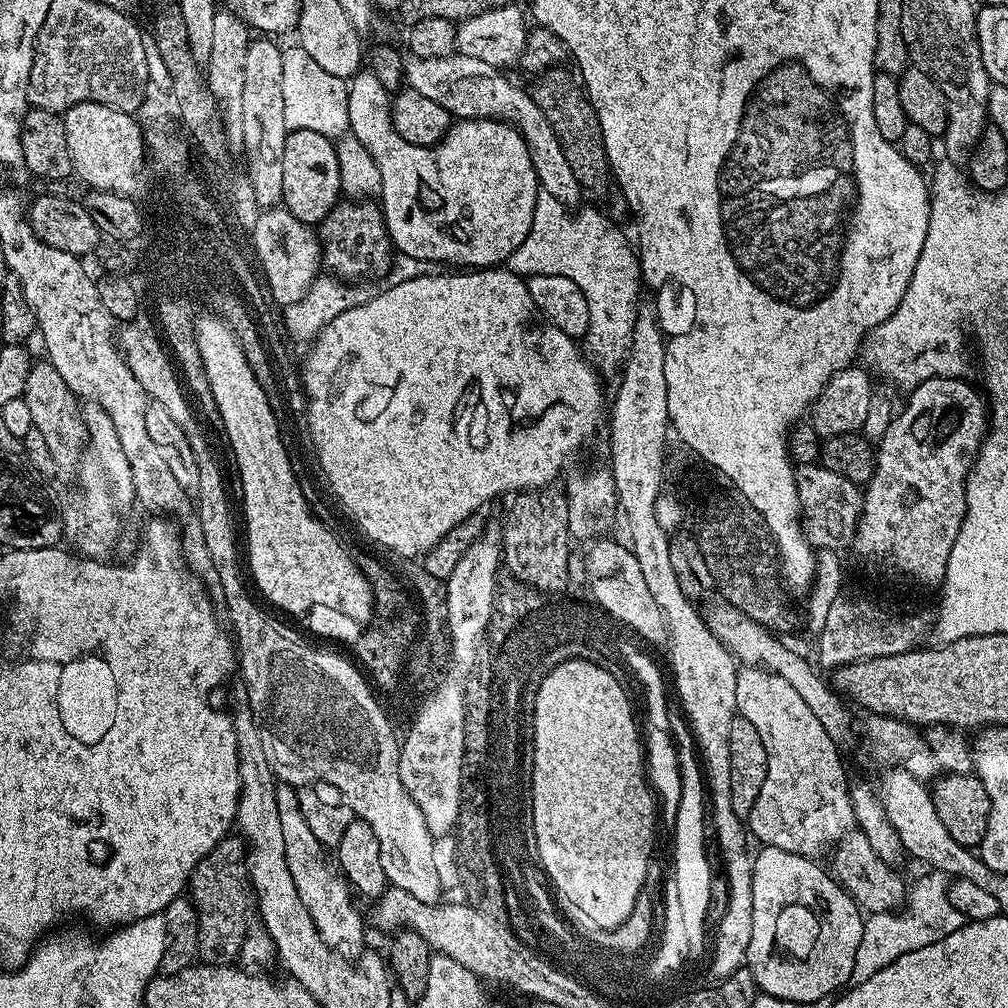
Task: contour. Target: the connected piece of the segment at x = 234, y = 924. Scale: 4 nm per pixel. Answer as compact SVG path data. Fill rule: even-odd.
M236 834L225 836L217 848L196 864L186 888L189 893L192 891L192 904L196 907L194 931L199 955L208 962L235 961L250 927L248 911L254 908L243 839Z

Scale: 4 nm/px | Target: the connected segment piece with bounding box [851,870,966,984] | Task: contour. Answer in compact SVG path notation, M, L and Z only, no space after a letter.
M928 870L925 873L925 876L913 888L911 885L907 889L906 904L907 907L912 907L912 912L897 910L874 913L865 919L862 926L862 938L858 942L858 951L854 953L852 984L861 984L866 982L866 978L874 978L874 974L878 974L878 970L886 970L886 966L890 966L890 962L898 962L898 958L902 958L902 954L910 954L910 950L922 950L922 946L930 946L930 942L942 942L942 938L946 938L946 934L954 934L954 930L958 930L965 924L964 916L958 914L958 910L948 897L950 877L944 872L935 870Z

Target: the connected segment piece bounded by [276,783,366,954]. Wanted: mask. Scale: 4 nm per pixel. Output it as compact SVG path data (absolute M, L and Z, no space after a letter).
M277 783L276 797L278 818L282 822L282 843L286 846L286 866L290 866L290 878L294 878L294 886L298 886L298 898L302 898L318 934L328 943L329 948L344 954L356 951L359 953L365 947L366 920L362 912L360 916L352 902L354 898L348 882L331 863L328 865L324 861L325 849L318 842L318 838L314 838L306 818L302 818L297 789L290 784Z

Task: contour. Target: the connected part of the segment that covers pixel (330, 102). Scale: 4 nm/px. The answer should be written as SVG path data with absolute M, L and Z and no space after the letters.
M293 46L283 53L282 97L285 102L285 126L288 130L314 130L329 138L340 138L348 128L347 96L349 85L334 74L326 74L303 48Z

